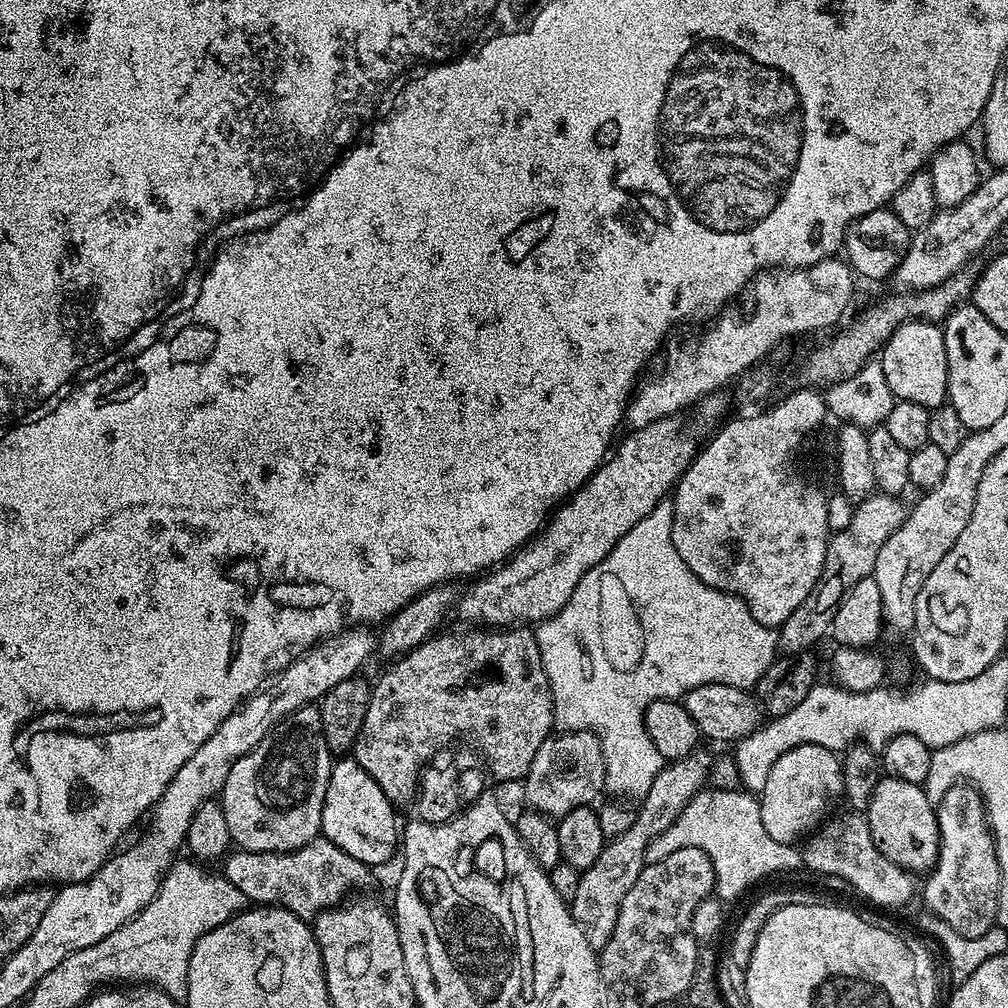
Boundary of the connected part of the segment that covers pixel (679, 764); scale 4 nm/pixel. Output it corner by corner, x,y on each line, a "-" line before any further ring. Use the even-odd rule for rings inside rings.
703,750
691,752
686,758
665,763
664,769
652,780
648,793
642,798
644,805
639,805
636,821
626,834
618,834
618,838
605,843
602,854
598,854
598,862
594,866
583,869
578,882
578,890
570,902
572,916
580,924
586,934
586,942
597,950
606,946
610,934
614,934
614,926
618,922
618,910
622,910
622,898
634,886
638,874
642,874
645,866
646,846
662,830
666,830
682,814
682,810
709,783
710,761

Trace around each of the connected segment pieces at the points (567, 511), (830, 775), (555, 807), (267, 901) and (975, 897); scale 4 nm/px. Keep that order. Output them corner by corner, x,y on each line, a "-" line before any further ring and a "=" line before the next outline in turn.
683,415
667,416
650,426
629,431
624,441
615,445
614,451
597,468
577,492
572,493
567,502
555,509
554,515
543,525
542,531
527,546
521,547
503,566
489,571
483,578
477,579
468,593
458,600
458,612
464,620
473,620
476,626
520,626
525,622
549,620
572,600
578,582
591,568
598,566
610,554
610,550
627,532
660,500
673,491
680,476
692,464
698,451
696,436
684,425
=
798,746
770,766
770,778
766,778
766,786
758,796
762,826
774,842
795,845
833,811
832,803
843,795
841,757
822,746
=
560,732
548,736
546,742
542,742
542,746
538,746
538,754
534,754
532,768
526,777
527,784
527,807
537,812
543,812
546,816
559,818
570,814
570,810
574,810
578,806
595,805
601,799
601,797
599,798
600,792
605,791
604,755
600,739
592,732
=
323,838
314,839
293,852
236,850
224,857
222,867
222,875
242,890
245,901
256,906
285,908
309,922
328,908
343,904
359,884
367,882
370,872
369,865
350,858
346,850
=
958,782
935,805
940,831
936,866
927,873
924,904
929,913
958,930
962,938
980,938
996,927
1000,871
996,843
988,825
984,798
967,782

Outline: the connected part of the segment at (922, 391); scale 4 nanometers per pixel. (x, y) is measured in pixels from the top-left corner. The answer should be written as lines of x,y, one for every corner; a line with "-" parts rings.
907,320
902,326
898,326
898,330
894,330
894,334
885,342
878,353
878,359
882,366
882,374
886,374
886,382
896,400
918,402
918,406
929,410
946,403
948,398
946,342
944,341
944,329
939,323
931,320

